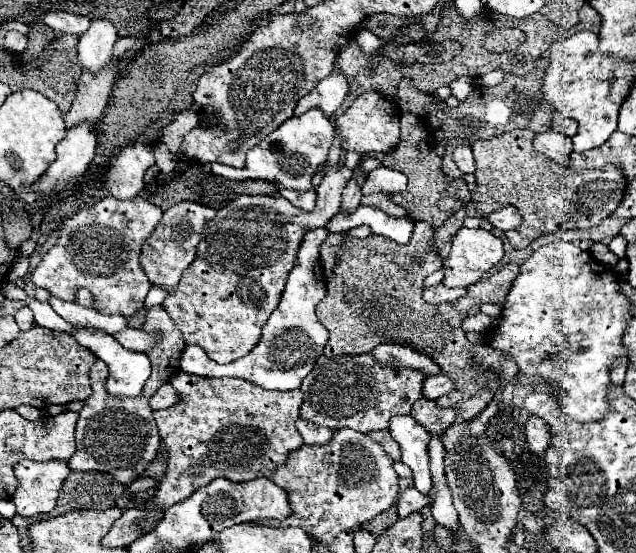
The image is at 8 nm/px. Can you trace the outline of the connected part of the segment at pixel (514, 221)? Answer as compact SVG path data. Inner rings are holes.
M504 206L492 214L488 214L488 222L498 230L512 230L520 226L520 212L514 206Z

